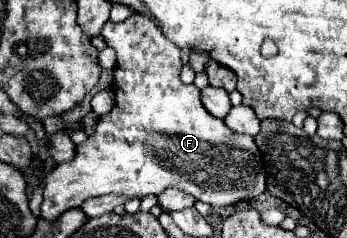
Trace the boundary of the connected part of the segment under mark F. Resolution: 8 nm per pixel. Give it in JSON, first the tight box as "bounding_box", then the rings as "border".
{"bounding_box":[43,16,265,222],"border":[[[131,16],[123,22],[107,22],[101,30],[107,46],[117,50],[115,64],[115,106],[109,114],[101,116],[95,134],[77,146],[77,156],[71,162],[59,164],[45,178],[43,194],[43,220],[55,222],[63,212],[77,208],[83,200],[103,194],[123,194],[123,196],[147,196],[161,194],[167,188],[179,188],[211,206],[235,206],[243,200],[259,198],[265,188],[265,168],[261,164],[261,152],[253,136],[243,136],[231,132],[223,120],[211,116],[201,104],[201,90],[195,84],[181,82],[183,50],[171,44],[155,28],[155,22],[147,16]]]}

